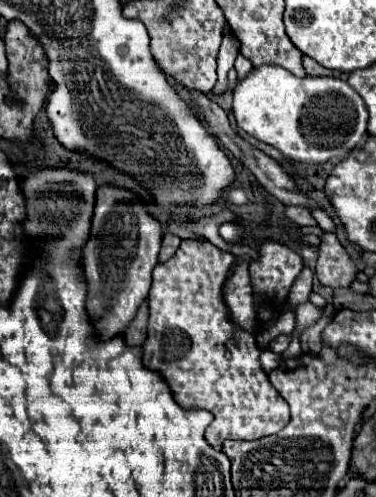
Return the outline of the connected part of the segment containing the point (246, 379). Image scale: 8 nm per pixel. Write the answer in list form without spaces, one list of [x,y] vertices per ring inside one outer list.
[[[182,240],[176,254],[168,262],[160,262],[154,268],[150,288],[148,338],[144,342],[144,364],[162,372],[178,404],[184,404],[184,408],[204,408],[214,414],[214,420],[206,430],[206,440],[214,444],[214,448],[220,448],[228,438],[256,440],[276,434],[290,420],[290,408],[286,400],[262,370],[260,354],[264,350],[258,346],[256,334],[250,334],[240,324],[236,324],[226,306],[224,284],[234,262],[234,254],[220,250],[208,240]]]

